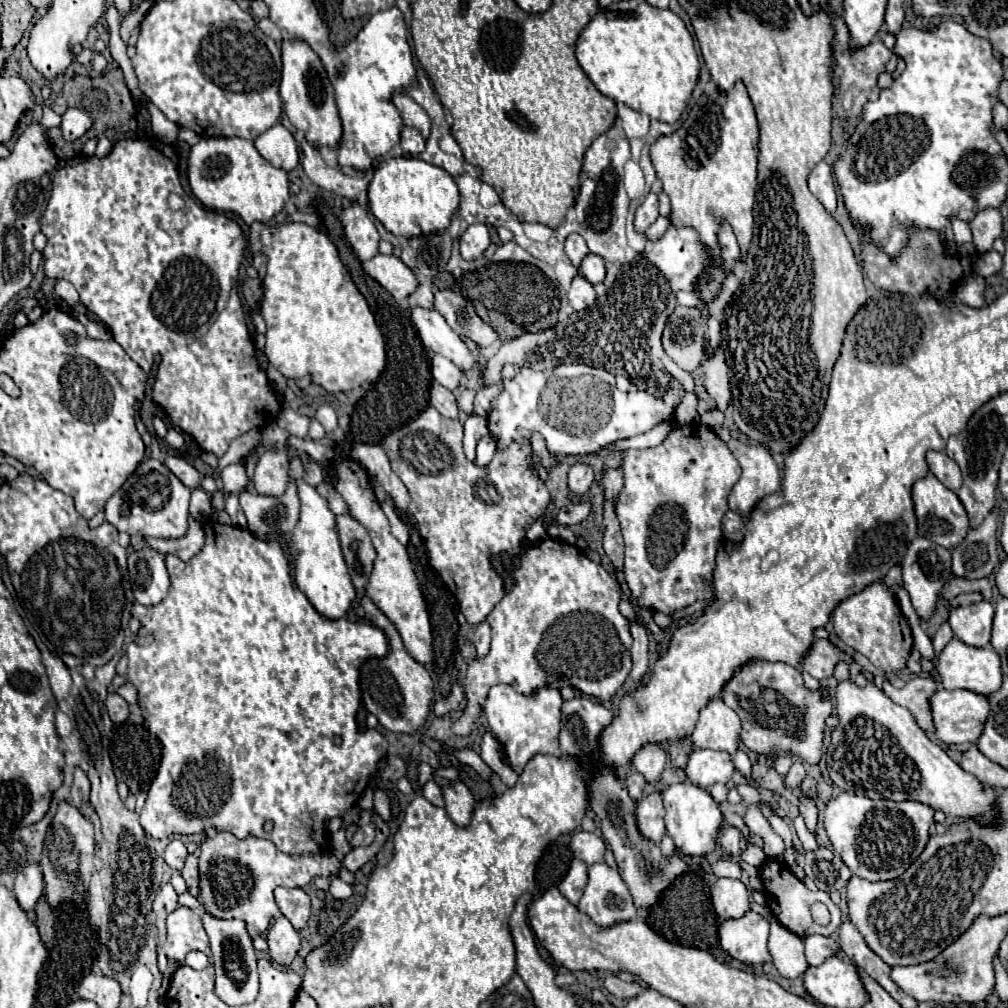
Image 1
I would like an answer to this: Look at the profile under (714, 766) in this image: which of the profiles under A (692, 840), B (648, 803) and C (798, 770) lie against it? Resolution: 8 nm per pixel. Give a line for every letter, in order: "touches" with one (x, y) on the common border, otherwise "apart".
A: touches (696, 784)
B: apart
C: apart

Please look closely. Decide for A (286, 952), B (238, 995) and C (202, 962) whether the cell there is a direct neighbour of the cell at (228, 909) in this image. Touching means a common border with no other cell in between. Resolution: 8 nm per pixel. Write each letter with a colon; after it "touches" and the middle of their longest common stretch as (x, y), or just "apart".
A: touches (270, 924)
B: touches (230, 918)
C: apart

